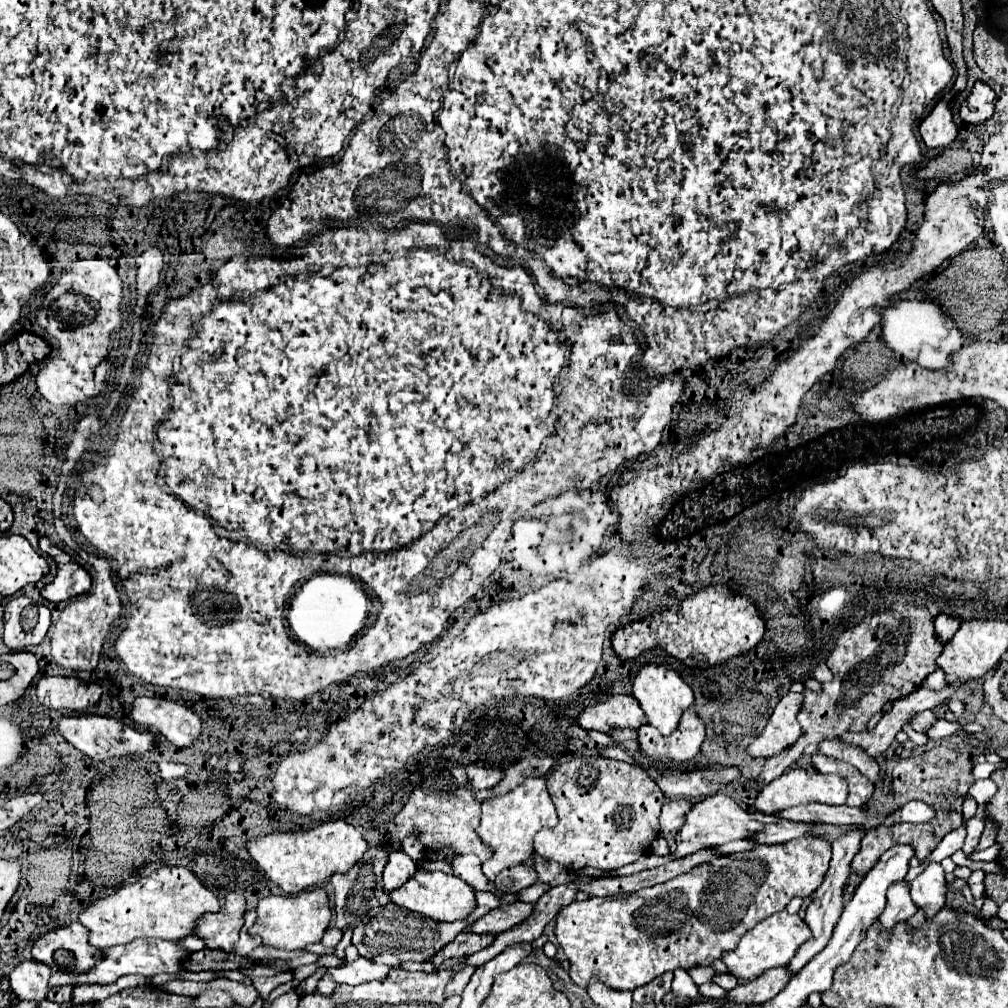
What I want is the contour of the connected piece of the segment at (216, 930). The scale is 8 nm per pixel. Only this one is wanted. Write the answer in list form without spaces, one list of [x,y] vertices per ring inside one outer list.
[[[227,892],[225,906],[217,914],[203,914],[195,934],[205,938],[207,948],[231,952],[233,944],[239,940],[239,930],[243,926],[245,898],[239,892]]]

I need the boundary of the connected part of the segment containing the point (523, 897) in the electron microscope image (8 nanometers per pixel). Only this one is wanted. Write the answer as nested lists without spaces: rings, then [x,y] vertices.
[[[537,882],[535,886],[529,886],[529,888],[521,890],[521,892],[517,892],[517,898],[519,898],[521,902],[531,902],[531,904],[535,904],[549,888],[551,888],[551,886],[549,886],[547,882]]]

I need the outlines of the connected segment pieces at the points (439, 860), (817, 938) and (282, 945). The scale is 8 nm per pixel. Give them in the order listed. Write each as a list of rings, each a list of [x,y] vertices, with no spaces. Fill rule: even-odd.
[[[425,848],[421,852],[421,858],[415,860],[415,864],[417,864],[419,870],[443,870],[445,874],[453,874],[453,866],[451,866],[453,856],[457,856],[455,850],[449,850],[449,860],[447,860],[441,850]]]
[[[857,830],[857,832],[847,832],[845,836],[839,836],[839,838],[831,844],[831,846],[833,846],[831,868],[829,868],[829,872],[825,874],[823,884],[813,892],[811,904],[809,904],[807,914],[805,914],[805,922],[809,924],[809,928],[811,928],[811,932],[813,932],[813,938],[807,940],[807,942],[799,948],[799,952],[795,954],[795,958],[787,964],[789,976],[795,976],[795,974],[797,974],[817,952],[821,952],[821,950],[827,946],[827,942],[831,940],[833,928],[835,928],[835,924],[837,924],[837,920],[839,920],[839,916],[841,916],[841,912],[843,912],[843,888],[845,888],[847,878],[849,878],[849,864],[851,864],[855,852],[859,850],[859,842],[861,842],[863,834],[865,834],[865,832],[861,832],[861,830]]]
[[[323,888],[307,890],[297,896],[269,896],[263,898],[257,908],[257,922],[251,926],[251,934],[257,934],[263,938],[263,946],[267,948],[277,948],[277,950],[299,950],[305,948],[307,944],[321,942],[329,920],[331,920],[331,910],[329,910],[329,900],[327,892]],[[261,910],[263,910],[263,922],[261,922]]]

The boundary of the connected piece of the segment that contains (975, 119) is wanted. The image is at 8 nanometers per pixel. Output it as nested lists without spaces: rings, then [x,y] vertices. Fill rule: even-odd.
[[[975,82],[971,96],[961,104],[961,118],[967,124],[979,124],[993,116],[995,112],[995,92],[983,82]]]

